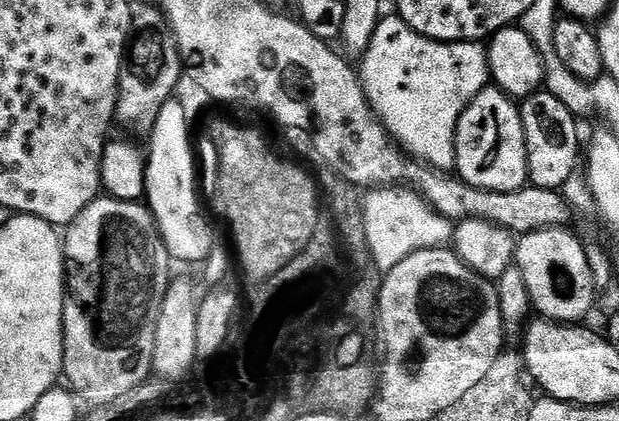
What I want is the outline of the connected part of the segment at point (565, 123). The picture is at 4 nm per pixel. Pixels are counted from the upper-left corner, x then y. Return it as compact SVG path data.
M537 90L521 101L520 111L522 125L524 126L524 138L526 139L526 157L528 158L528 180L535 188L552 190L557 192L565 186L568 178L572 178L580 168L580 156L578 160L578 124L575 113L571 112L560 98L556 98L551 92Z

